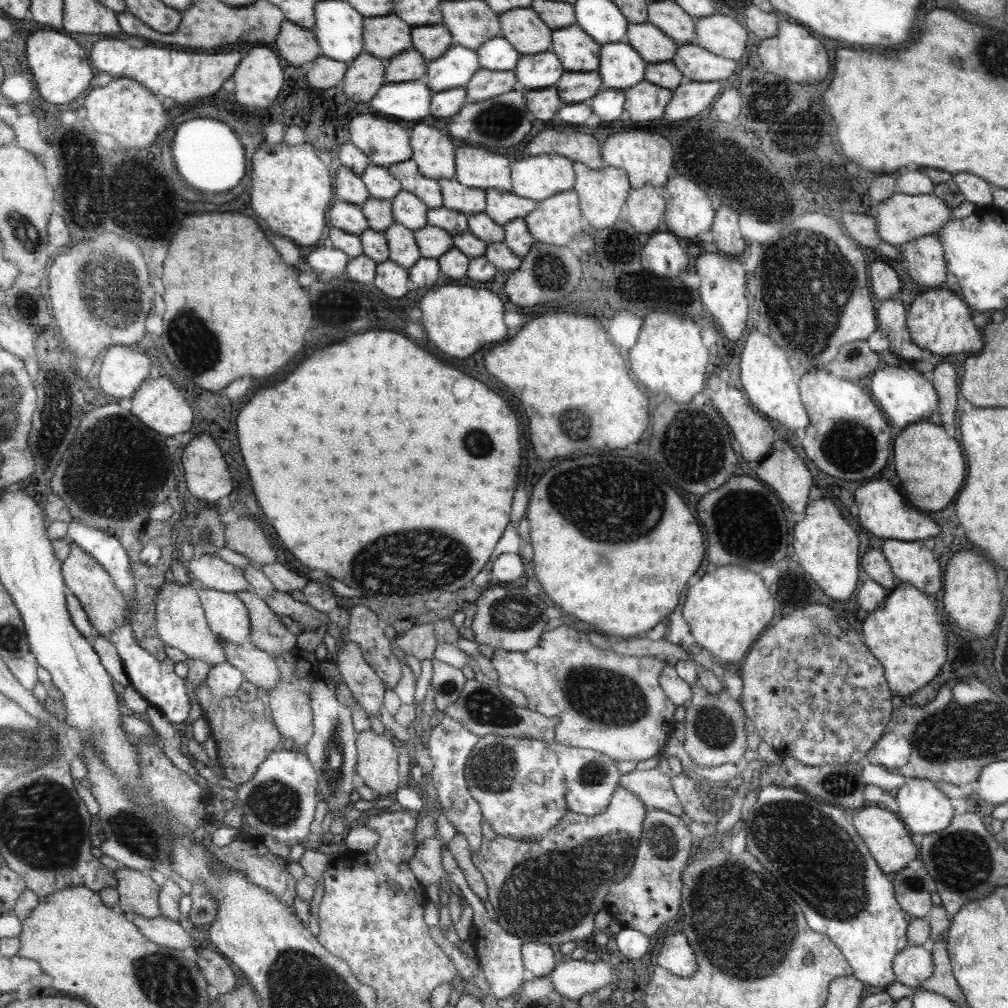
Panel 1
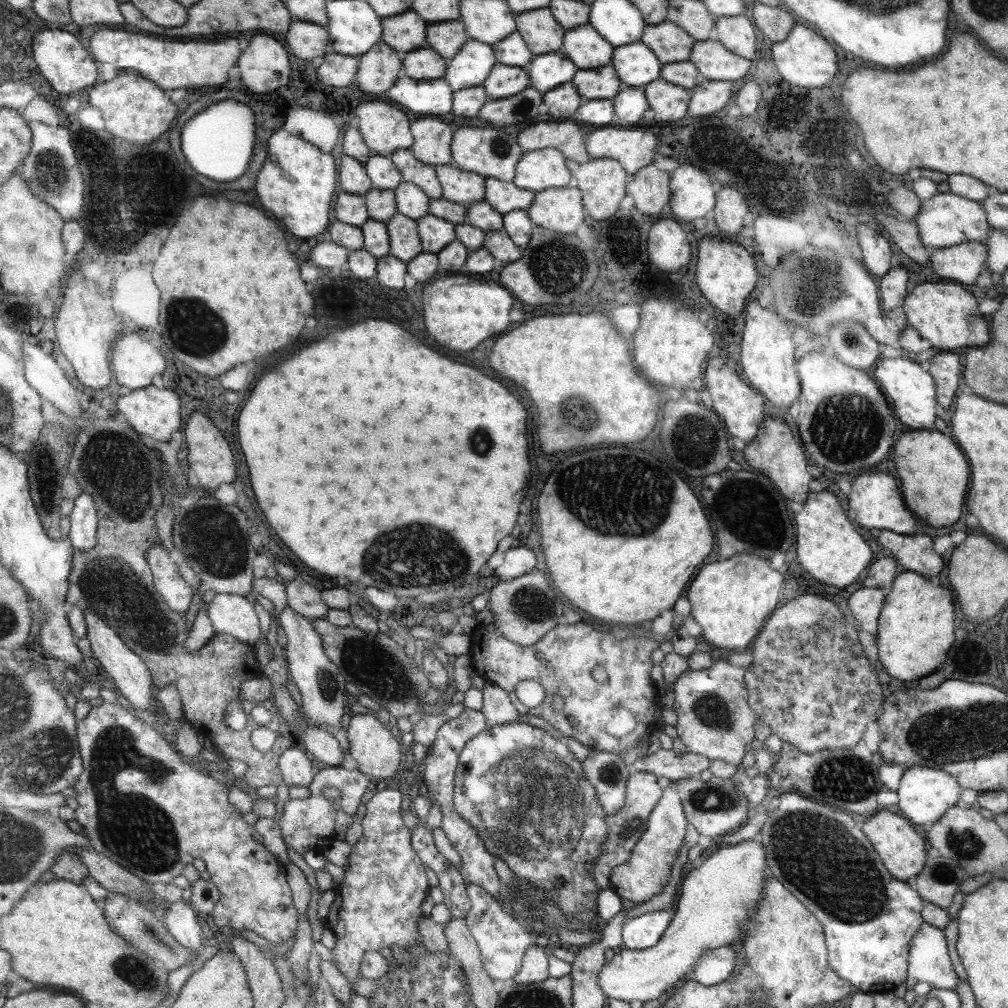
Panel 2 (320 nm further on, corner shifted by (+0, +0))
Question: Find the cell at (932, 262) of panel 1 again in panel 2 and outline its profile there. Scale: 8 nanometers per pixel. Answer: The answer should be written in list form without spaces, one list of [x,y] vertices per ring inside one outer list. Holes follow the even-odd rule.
[[[979,241],[937,248],[930,253],[929,266],[937,276],[949,282],[972,286],[975,278],[986,270],[987,249]]]

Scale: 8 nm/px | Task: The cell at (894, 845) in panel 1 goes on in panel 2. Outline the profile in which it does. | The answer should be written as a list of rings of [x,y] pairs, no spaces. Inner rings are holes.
[[[885,810],[877,812],[863,824],[863,832],[867,832],[867,836],[871,836],[871,844],[875,844],[875,852],[879,852],[879,856],[883,856],[882,862],[887,872],[897,880],[909,882],[923,870],[926,864],[923,838],[901,816],[885,812]]]

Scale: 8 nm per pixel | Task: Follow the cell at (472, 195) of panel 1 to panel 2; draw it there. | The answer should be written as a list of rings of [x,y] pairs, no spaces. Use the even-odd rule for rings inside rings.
[[[437,165],[434,171],[443,199],[464,206],[485,199],[485,178],[452,165]]]

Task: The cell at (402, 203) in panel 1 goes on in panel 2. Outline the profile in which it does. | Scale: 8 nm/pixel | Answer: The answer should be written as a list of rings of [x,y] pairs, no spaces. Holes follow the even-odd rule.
[[[402,181],[393,191],[397,214],[412,220],[428,215],[430,198],[415,184]]]

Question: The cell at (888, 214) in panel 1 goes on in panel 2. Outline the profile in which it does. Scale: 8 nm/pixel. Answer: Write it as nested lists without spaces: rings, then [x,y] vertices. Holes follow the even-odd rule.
[[[956,193],[934,194],[929,200],[921,202],[917,217],[912,219],[917,225],[920,241],[927,250],[954,247],[956,244],[973,241],[984,242],[991,229],[986,210],[980,202],[967,200]]]

